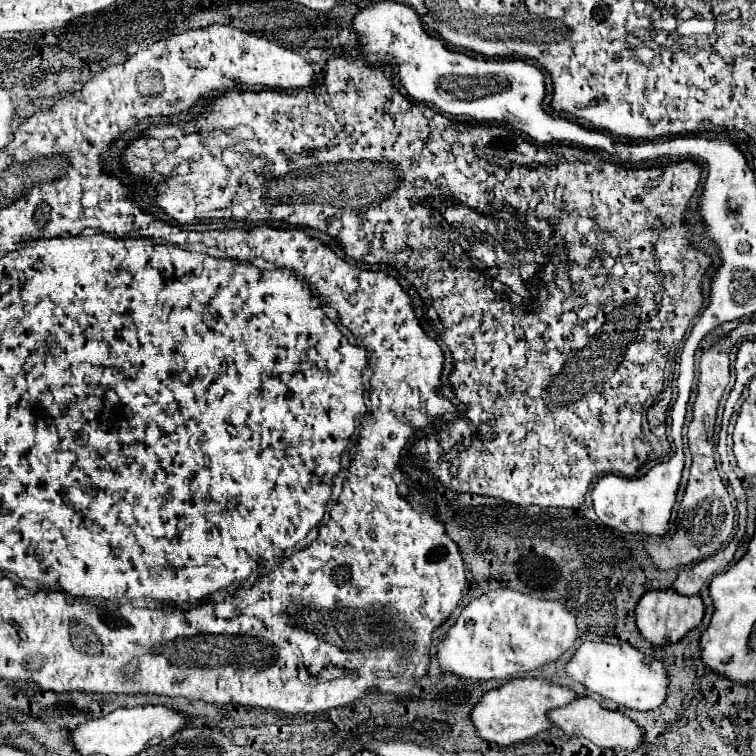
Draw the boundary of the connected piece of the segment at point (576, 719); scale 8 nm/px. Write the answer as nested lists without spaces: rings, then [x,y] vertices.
[[[579,698],[565,708],[551,710],[549,714],[551,722],[559,726],[567,736],[583,736],[597,744],[599,748],[611,748],[611,750],[637,750],[643,744],[643,728],[635,724],[629,716],[617,712],[617,710],[607,710],[599,702],[591,698]]]

